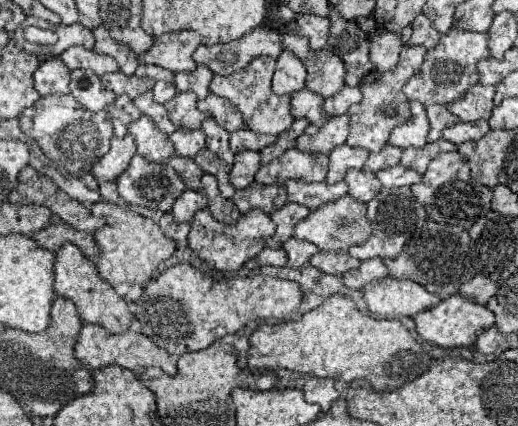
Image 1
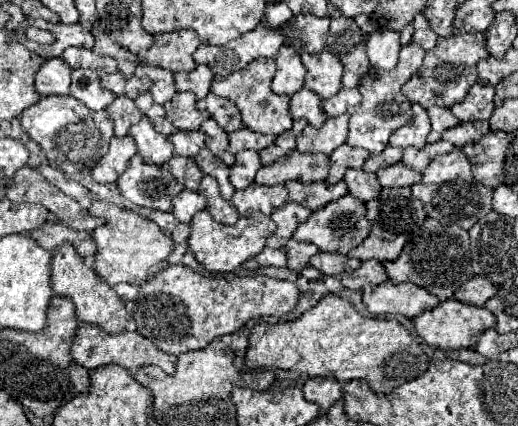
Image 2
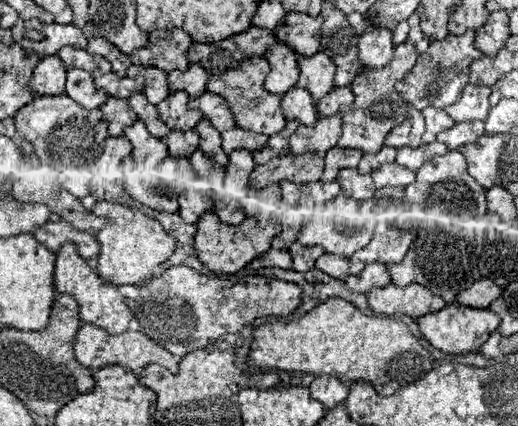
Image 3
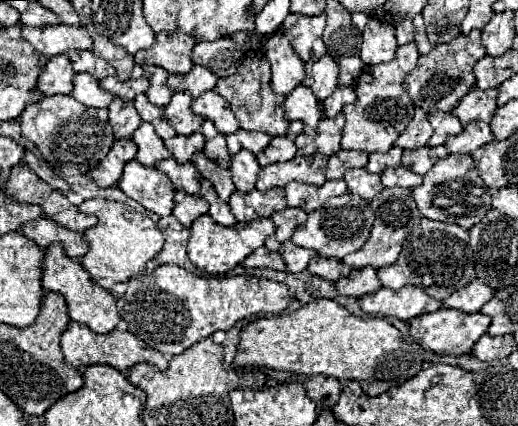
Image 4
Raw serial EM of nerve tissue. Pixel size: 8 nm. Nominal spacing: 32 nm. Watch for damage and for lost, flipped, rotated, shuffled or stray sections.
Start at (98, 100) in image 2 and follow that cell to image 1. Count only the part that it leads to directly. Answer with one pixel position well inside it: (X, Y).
(87, 88)

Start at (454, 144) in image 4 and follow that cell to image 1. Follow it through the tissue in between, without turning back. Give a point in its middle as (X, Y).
(460, 133)

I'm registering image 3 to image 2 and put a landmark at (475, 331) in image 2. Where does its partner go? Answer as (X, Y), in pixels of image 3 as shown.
(481, 331)

